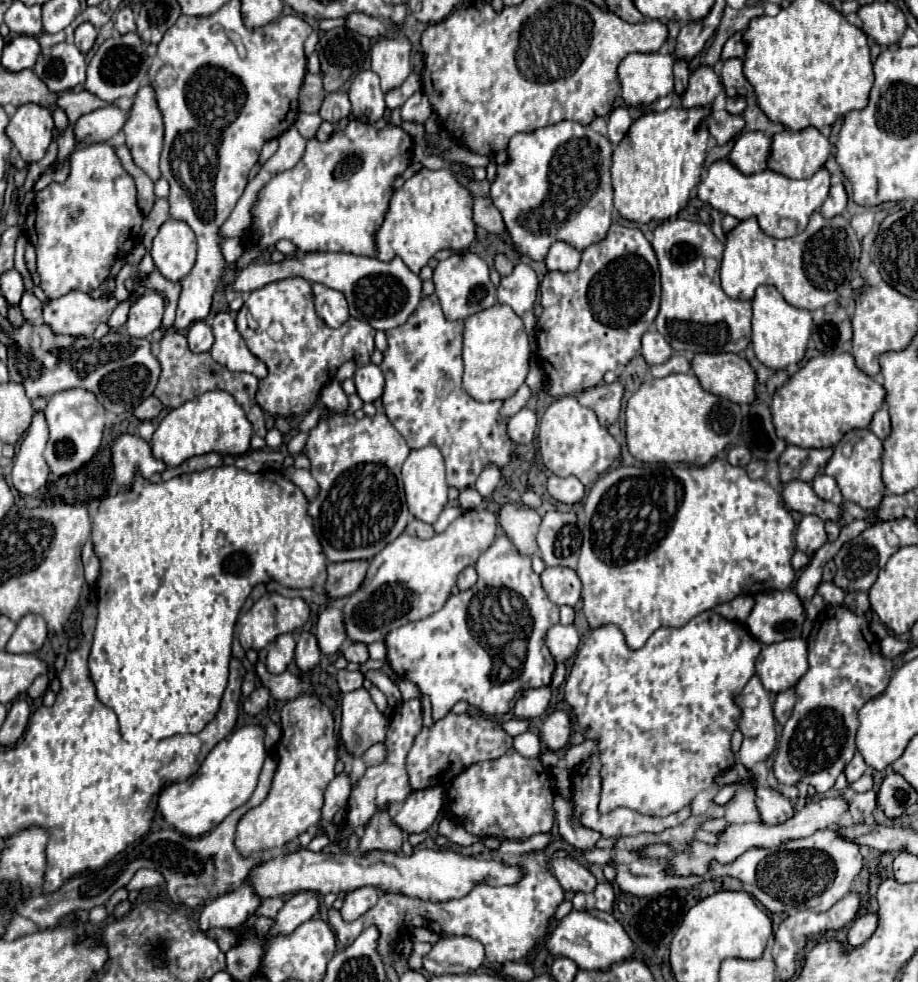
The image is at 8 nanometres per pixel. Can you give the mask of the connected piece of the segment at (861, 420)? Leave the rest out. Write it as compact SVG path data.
M841 352L841 354L815 356L803 368L799 368L797 374L789 378L785 386L777 390L777 394L773 396L771 414L777 436L783 438L787 444L795 444L801 448L833 448L843 438L843 434L855 428L869 428L871 414L875 414L875 410L879 410L879 406L883 404L885 404L885 388L867 374L863 374L855 366L851 354Z

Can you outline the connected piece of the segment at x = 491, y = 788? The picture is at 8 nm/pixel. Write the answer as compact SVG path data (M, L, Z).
M507 750L497 760L477 762L455 776L447 790L445 808L451 816L475 836L495 836L499 840L527 840L539 832L551 832L555 822L553 788L541 760L523 758L515 750Z

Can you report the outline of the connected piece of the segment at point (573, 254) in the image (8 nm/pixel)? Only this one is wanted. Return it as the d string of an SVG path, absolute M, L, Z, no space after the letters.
M555 242L545 258L545 264L547 264L547 270L571 272L579 268L579 260L581 260L581 254L575 248L571 248L565 242Z

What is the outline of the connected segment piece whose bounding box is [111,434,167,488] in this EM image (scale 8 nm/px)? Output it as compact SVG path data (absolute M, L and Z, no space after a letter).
M131 434L121 436L113 448L113 466L115 466L115 482L121 488L131 486L137 472L143 478L151 478L153 474L161 474L167 466L151 454L151 446Z

